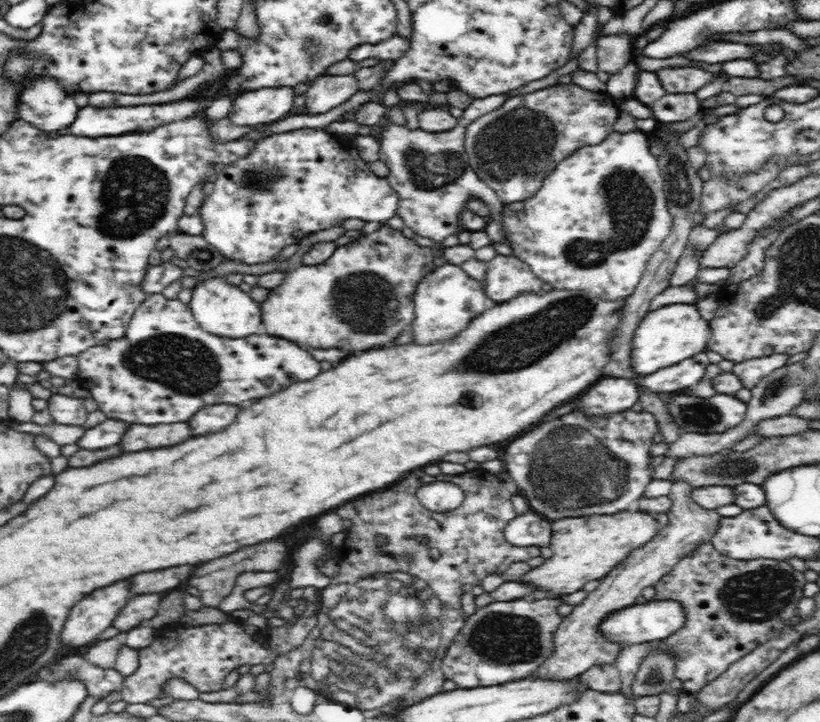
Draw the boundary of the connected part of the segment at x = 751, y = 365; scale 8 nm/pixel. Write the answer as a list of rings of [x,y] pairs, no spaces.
[[[776,353],[772,356],[743,360],[742,362],[734,363],[734,368],[732,368],[731,372],[740,379],[742,387],[752,390],[765,376],[783,367],[788,357],[784,353]]]

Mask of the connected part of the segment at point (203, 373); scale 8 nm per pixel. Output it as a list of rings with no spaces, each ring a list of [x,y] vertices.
[[[162,293],[148,294],[146,300],[140,307],[134,312],[130,322],[128,322],[128,328],[124,332],[124,336],[120,336],[120,339],[108,340],[106,344],[98,344],[98,346],[92,346],[87,348],[78,357],[78,372],[76,374],[76,380],[86,390],[90,391],[92,397],[100,406],[99,410],[102,410],[108,418],[116,418],[116,420],[124,420],[124,422],[132,422],[132,424],[168,424],[168,422],[180,422],[180,420],[190,420],[198,408],[202,406],[210,406],[210,404],[220,404],[220,402],[226,402],[226,404],[242,404],[244,400],[254,400],[258,396],[272,396],[272,392],[280,392],[280,388],[288,388],[288,384],[294,384],[294,382],[300,382],[300,380],[312,380],[312,376],[318,376],[320,374],[320,362],[314,360],[306,350],[302,350],[300,346],[288,342],[288,340],[282,340],[282,338],[274,338],[274,336],[246,336],[246,338],[221,337],[206,332],[200,324],[196,322],[193,317],[191,309],[188,305],[181,303],[180,300],[167,299]]]

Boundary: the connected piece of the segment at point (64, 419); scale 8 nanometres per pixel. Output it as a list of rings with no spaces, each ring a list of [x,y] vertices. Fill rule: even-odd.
[[[52,393],[46,400],[48,412],[56,422],[63,425],[83,425],[88,413],[84,399]]]

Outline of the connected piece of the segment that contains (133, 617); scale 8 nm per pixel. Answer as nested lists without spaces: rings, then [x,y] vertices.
[[[150,593],[132,598],[124,606],[120,616],[116,615],[115,620],[112,622],[112,627],[118,629],[118,632],[126,632],[140,626],[143,620],[151,619],[156,614],[162,596],[163,593]]]

